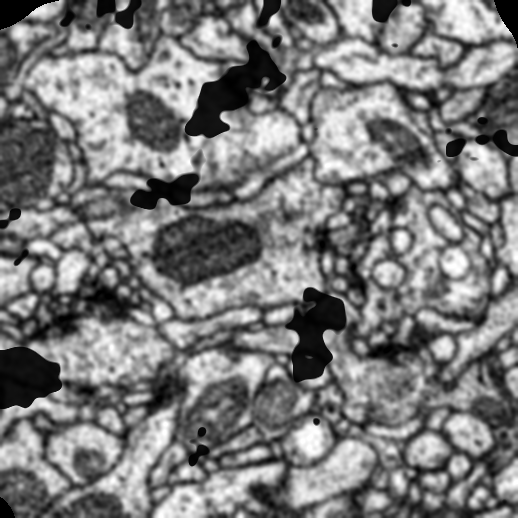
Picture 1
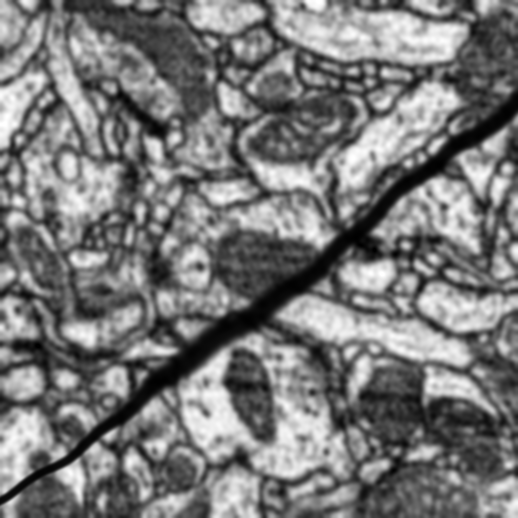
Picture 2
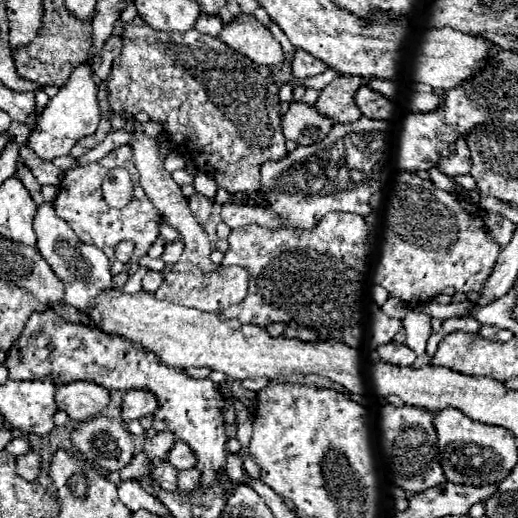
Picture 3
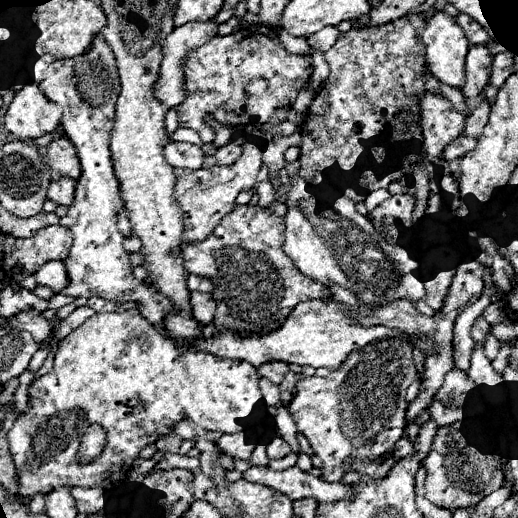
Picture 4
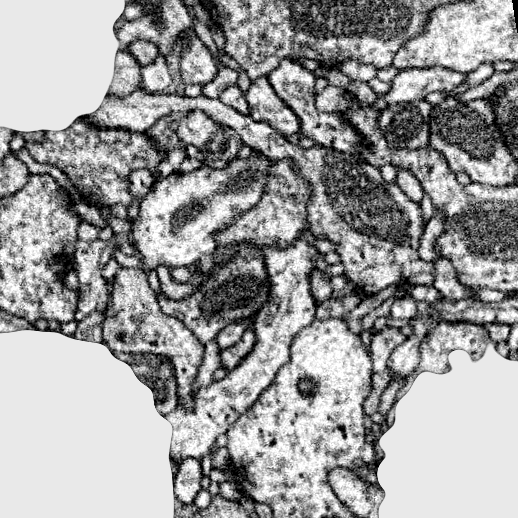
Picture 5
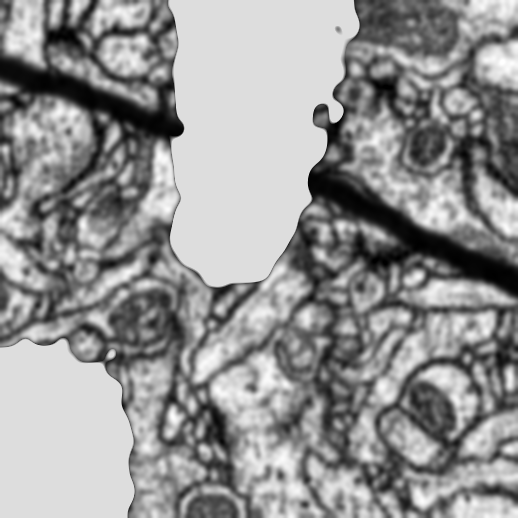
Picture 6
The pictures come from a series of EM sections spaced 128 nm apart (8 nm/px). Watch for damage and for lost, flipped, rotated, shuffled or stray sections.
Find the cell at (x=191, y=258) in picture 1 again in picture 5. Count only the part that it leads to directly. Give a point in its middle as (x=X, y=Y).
(x=235, y=291)

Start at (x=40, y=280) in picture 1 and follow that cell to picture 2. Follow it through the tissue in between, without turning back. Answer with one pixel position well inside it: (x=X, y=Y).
(x=410, y=283)

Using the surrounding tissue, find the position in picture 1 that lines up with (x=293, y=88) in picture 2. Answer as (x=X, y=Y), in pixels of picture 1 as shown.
(x=263, y=419)

